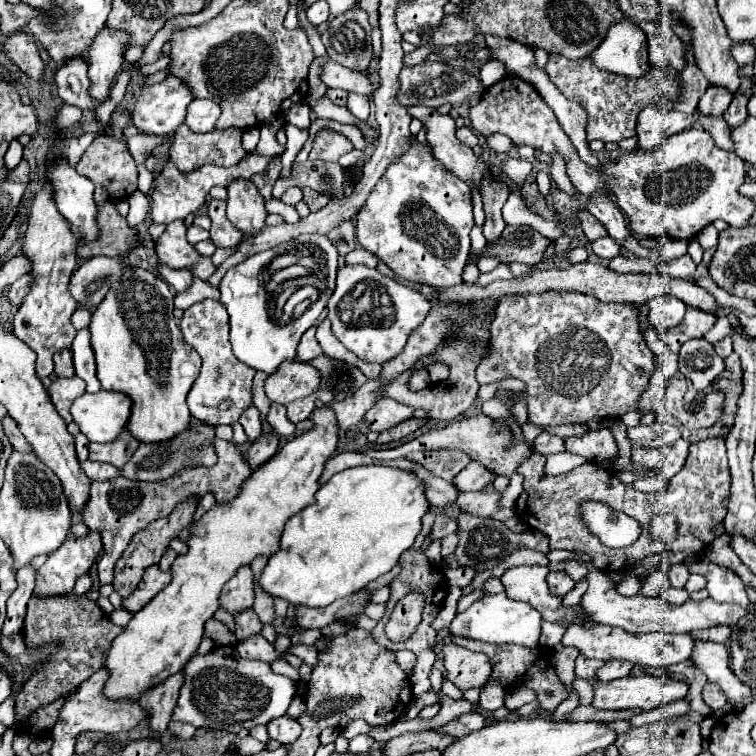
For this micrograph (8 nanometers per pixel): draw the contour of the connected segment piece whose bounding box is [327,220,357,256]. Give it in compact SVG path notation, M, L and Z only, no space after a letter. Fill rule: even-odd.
M349 220L341 222L341 226L337 226L337 230L331 230L327 236L329 236L329 240L333 240L333 244L337 246L341 256L347 256L357 246L357 242L355 242L355 226Z

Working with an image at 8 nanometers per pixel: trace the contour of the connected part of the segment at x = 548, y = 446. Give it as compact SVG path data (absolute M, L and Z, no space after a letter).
M543 432L543 434L539 434L539 436L535 438L533 448L535 448L535 452L539 452L539 454L543 454L543 456L549 456L549 454L563 452L563 450L565 450L565 444L563 444L563 440L561 440L559 436L555 436L555 434L551 434L551 432Z

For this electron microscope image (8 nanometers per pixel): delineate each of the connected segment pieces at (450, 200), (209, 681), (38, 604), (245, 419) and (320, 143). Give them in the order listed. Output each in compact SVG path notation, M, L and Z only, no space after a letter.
M415 136L409 138L409 148L387 166L385 174L369 194L365 206L357 214L357 242L383 260L397 278L417 286L431 286L435 292L461 284L463 268L471 256L469 232L473 222L471 188L453 176L435 156L431 144L421 144Z
M219 646L215 652L205 656L193 656L185 666L185 684L181 686L177 706L173 710L171 720L189 722L197 728L215 728L237 734L239 730L249 730L253 724L267 724L273 718L279 718L287 712L297 688L295 682L271 672L271 666L261 660L245 660L237 656L233 646Z
M33 596L27 606L27 616L23 624L23 636L27 646L43 646L49 642L61 642L61 652L45 664L41 670L35 668L25 688L17 694L17 716L15 726L19 726L27 716L39 706L51 704L57 696L69 696L77 690L77 686L97 670L105 666L107 652L115 636L123 632L121 626L115 626L105 612L97 606L97 602L87 596L57 596L57 598L37 598Z
M249 406L249 408L243 412L243 416L239 418L239 422L243 424L243 428L245 428L245 434L247 434L249 442L253 442L253 440L261 434L261 416L259 416L257 408Z
M323 130L315 136L315 142L313 142L313 150L309 154L311 160L329 160L329 162L337 162L343 154L351 152L353 150L353 144L341 136L341 134L335 134L335 132L329 132L329 130Z

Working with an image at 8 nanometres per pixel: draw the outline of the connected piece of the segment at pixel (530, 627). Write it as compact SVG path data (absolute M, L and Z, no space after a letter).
M505 592L497 596L485 596L473 602L465 612L457 614L451 622L451 634L491 642L491 644L521 644L525 648L537 648L541 636L541 614L527 602L511 600Z

